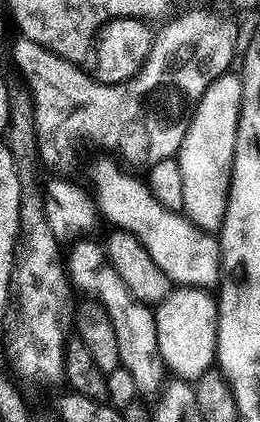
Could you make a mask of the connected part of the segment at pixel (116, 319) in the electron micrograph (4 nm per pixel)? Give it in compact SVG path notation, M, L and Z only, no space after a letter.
M104 266L95 272L96 283L100 288L96 291L96 299L108 320L114 325L114 333L118 337L118 353L123 370L134 377L140 393L146 391L159 392L165 384L166 368L164 358L158 349L158 329L156 328L156 312L149 304L140 303L126 289L126 285L118 277L111 266Z

